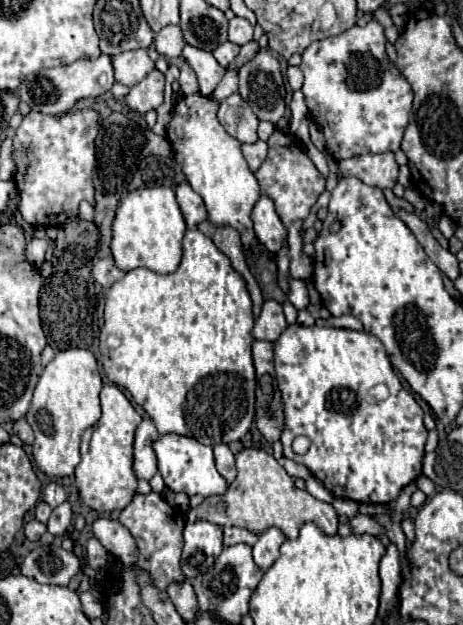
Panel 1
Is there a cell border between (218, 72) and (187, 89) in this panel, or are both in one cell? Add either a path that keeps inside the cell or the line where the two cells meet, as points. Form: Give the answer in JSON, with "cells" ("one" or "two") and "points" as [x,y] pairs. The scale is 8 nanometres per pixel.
{"cells":"two","points":[[180,59],[184,60],[189,65],[189,68],[192,68],[192,71],[196,73],[196,77],[199,83],[199,92]]}

